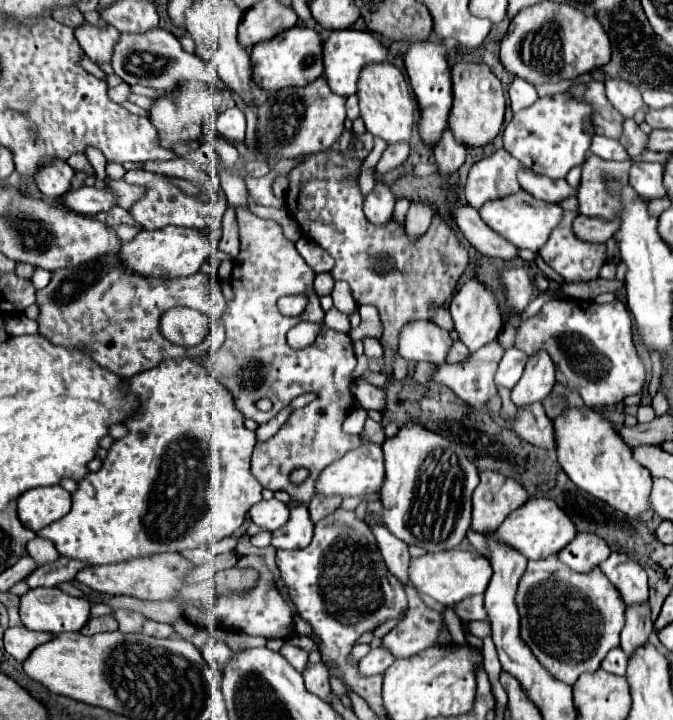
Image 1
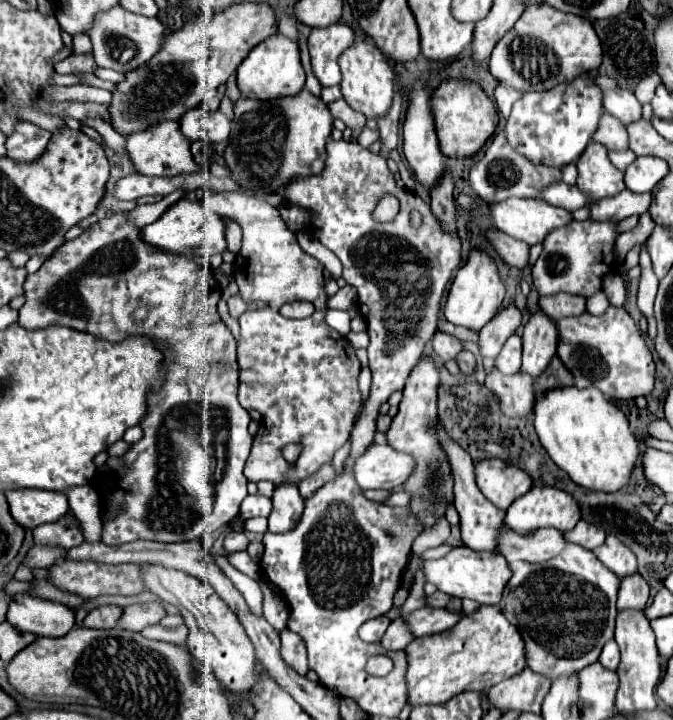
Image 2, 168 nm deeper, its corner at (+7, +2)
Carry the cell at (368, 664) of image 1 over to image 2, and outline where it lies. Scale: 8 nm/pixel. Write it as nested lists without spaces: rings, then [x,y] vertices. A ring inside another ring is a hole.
[[[396,617],[388,625],[388,629],[386,629],[384,637],[380,639],[380,643],[382,643],[382,647],[386,651],[398,651],[398,649],[404,649],[412,639],[414,639],[414,635],[408,631],[406,619],[404,617]]]

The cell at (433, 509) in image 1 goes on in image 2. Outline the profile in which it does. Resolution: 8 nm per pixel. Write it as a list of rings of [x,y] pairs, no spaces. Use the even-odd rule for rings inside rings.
[[[424,355],[414,365],[410,375],[406,377],[400,411],[394,417],[390,431],[386,433],[388,445],[392,445],[396,451],[410,453],[416,459],[416,471],[404,485],[406,485],[406,491],[412,493],[412,501],[408,507],[414,515],[420,517],[424,527],[434,525],[438,521],[438,517],[442,517],[446,513],[446,507],[454,501],[452,477],[450,477],[450,467],[448,467],[446,455],[444,455],[440,443],[436,443],[436,437],[428,429],[430,419],[434,419],[438,415],[438,411],[436,411],[438,383],[440,383],[440,373],[436,369],[436,363],[432,357]]]

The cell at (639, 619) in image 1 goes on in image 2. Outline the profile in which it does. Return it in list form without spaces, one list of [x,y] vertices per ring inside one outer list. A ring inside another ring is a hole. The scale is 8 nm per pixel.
[[[640,573],[622,579],[618,591],[618,609],[644,609],[648,601],[648,583]]]

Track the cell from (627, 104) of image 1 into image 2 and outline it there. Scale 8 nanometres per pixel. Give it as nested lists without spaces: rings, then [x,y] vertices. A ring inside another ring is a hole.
[[[610,89],[604,91],[604,109],[620,119],[624,125],[630,125],[634,121],[642,119],[642,105],[628,89]]]

